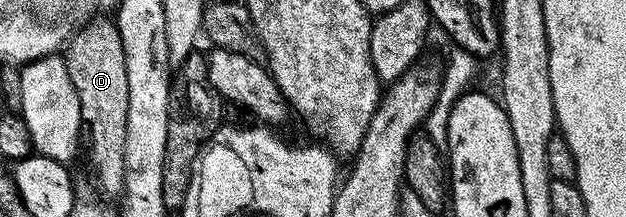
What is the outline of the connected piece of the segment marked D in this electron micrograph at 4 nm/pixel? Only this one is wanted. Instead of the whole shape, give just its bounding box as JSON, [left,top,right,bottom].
[64,16,128,199]

